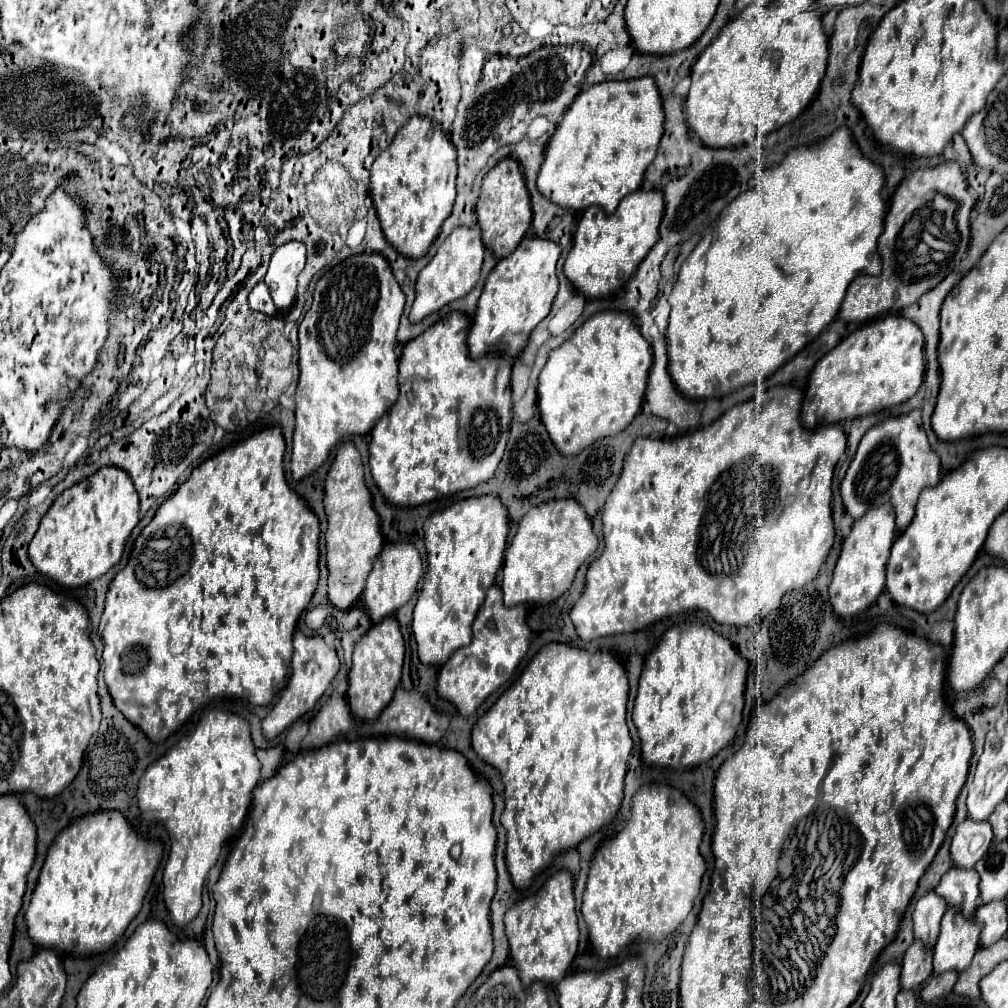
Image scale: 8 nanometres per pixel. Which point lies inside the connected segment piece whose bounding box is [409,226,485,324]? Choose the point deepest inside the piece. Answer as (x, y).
(454, 270)

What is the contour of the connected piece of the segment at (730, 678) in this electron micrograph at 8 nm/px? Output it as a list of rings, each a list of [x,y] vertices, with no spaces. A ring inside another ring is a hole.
[[[683,622],[665,632],[657,648],[647,656],[633,706],[633,722],[641,738],[641,756],[647,764],[665,768],[693,768],[713,758],[735,736],[741,724],[743,692],[749,662],[739,656],[731,642],[715,634],[703,622]]]

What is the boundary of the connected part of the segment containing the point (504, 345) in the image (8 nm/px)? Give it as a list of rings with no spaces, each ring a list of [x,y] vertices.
[[[525,238],[507,258],[501,258],[485,280],[483,294],[479,298],[473,326],[469,330],[469,354],[479,358],[483,354],[507,352],[513,358],[525,348],[531,330],[549,314],[553,298],[557,294],[555,266],[561,254],[561,246],[543,238]]]

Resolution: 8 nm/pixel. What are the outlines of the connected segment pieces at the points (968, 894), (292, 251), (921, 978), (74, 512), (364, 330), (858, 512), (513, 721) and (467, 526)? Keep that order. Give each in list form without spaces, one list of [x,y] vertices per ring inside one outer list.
[[[953,866],[939,882],[935,892],[947,900],[947,904],[953,908],[959,908],[961,912],[975,912],[979,904],[979,876],[975,876],[975,870],[965,870]]]
[[[303,242],[281,244],[271,254],[269,270],[263,280],[279,310],[287,310],[293,304],[297,292],[297,276],[301,274],[303,266],[305,266]]]
[[[915,940],[901,960],[901,988],[919,988],[933,972],[933,950],[923,948],[921,940]]]
[[[115,466],[101,468],[93,476],[67,488],[67,492],[51,504],[29,544],[29,558],[39,572],[51,576],[61,586],[85,586],[121,560],[125,542],[137,522],[139,498],[127,472]]]
[[[363,252],[345,258],[327,270],[313,290],[313,304],[299,326],[299,384],[295,392],[297,426],[293,434],[291,474],[295,480],[315,472],[331,448],[351,434],[369,434],[377,420],[389,412],[399,396],[397,384],[397,328],[405,306],[389,262],[381,254]]]
[[[913,410],[897,418],[887,418],[875,424],[863,436],[857,454],[841,482],[841,498],[845,510],[857,520],[865,514],[865,508],[893,504],[897,512],[897,528],[903,530],[915,516],[919,492],[939,482],[939,470],[939,456],[931,450],[921,426],[921,410]]]
[[[551,642],[533,656],[521,678],[473,726],[473,750],[481,760],[501,772],[505,784],[505,812],[501,822],[507,830],[505,858],[515,886],[529,886],[533,876],[557,852],[581,844],[617,814],[631,752],[631,736],[625,724],[627,692],[627,672],[611,652],[587,652]]]
[[[477,496],[459,500],[441,512],[433,512],[425,520],[423,530],[427,572],[413,610],[413,634],[419,648],[419,660],[423,664],[441,666],[455,648],[471,640],[471,624],[483,606],[487,588],[495,582],[495,574],[503,564],[509,516],[499,496]]]

